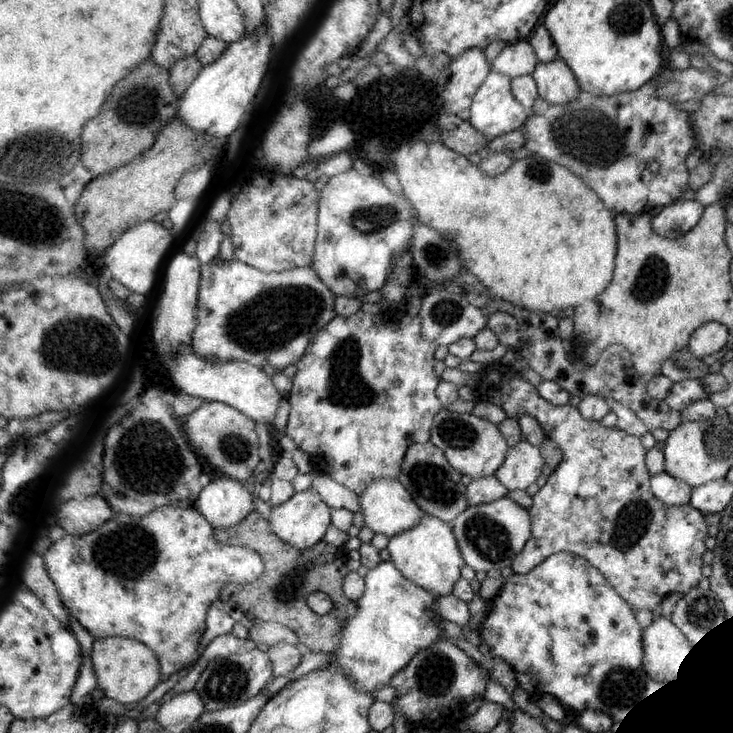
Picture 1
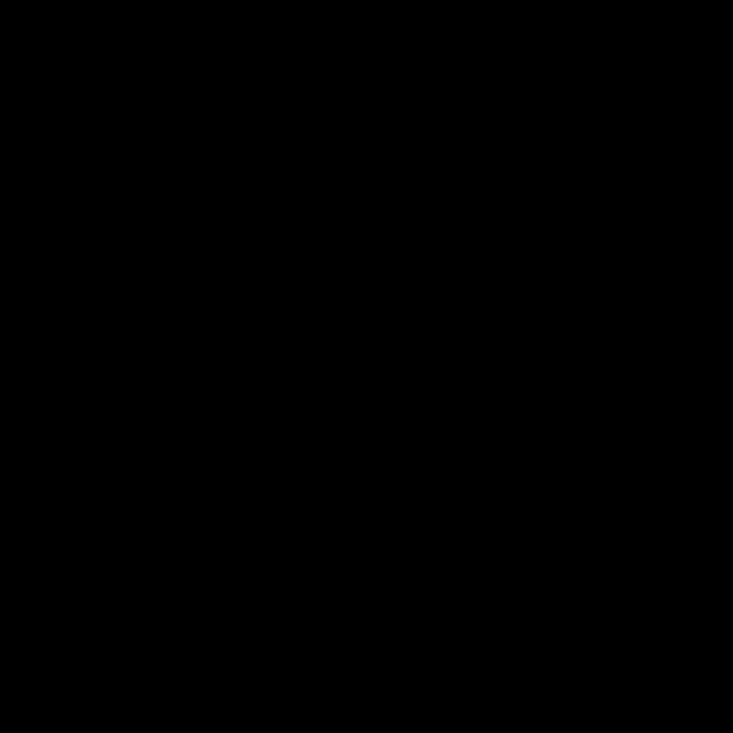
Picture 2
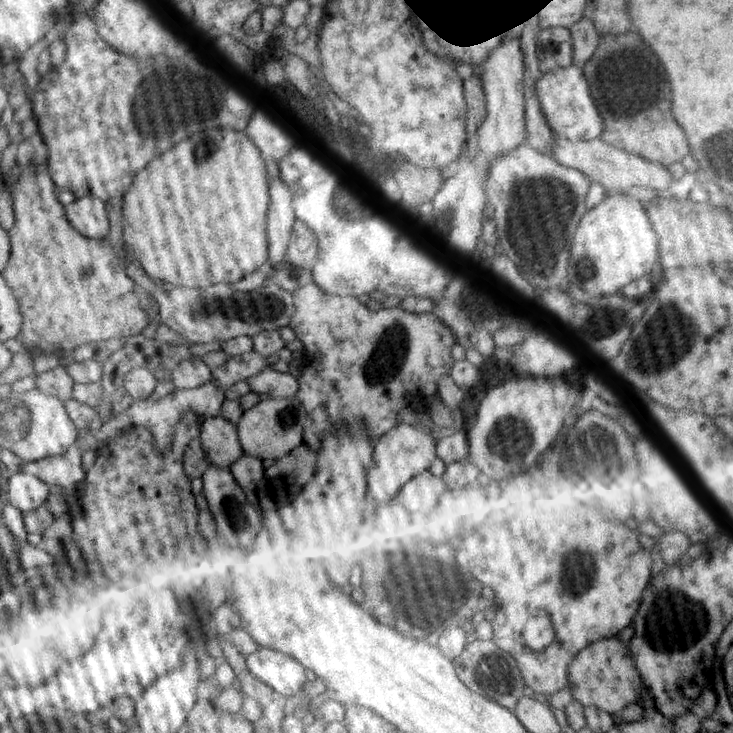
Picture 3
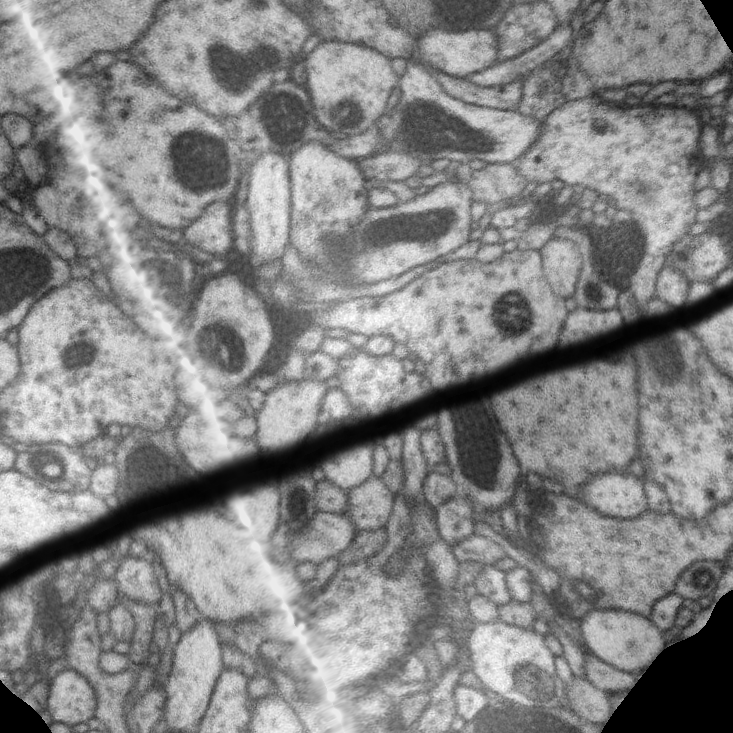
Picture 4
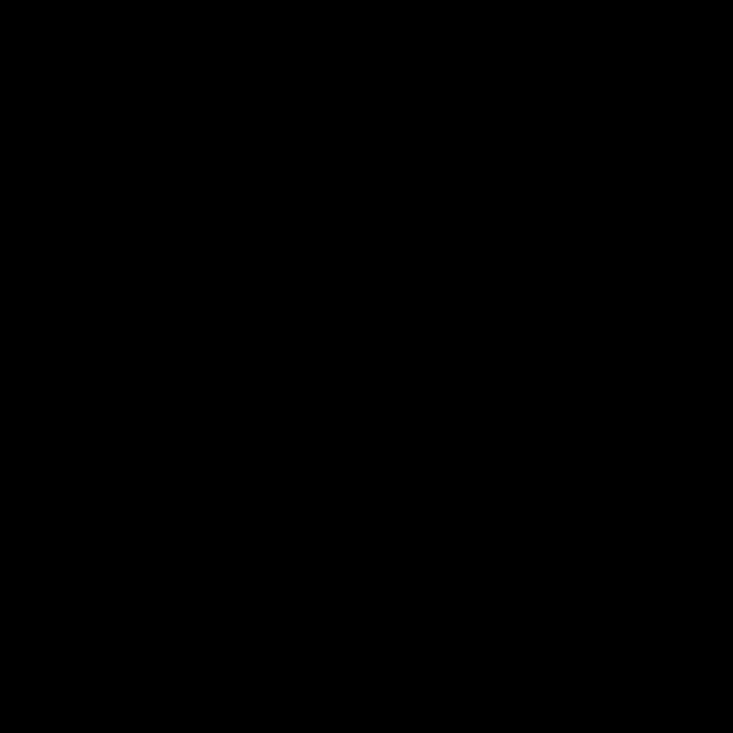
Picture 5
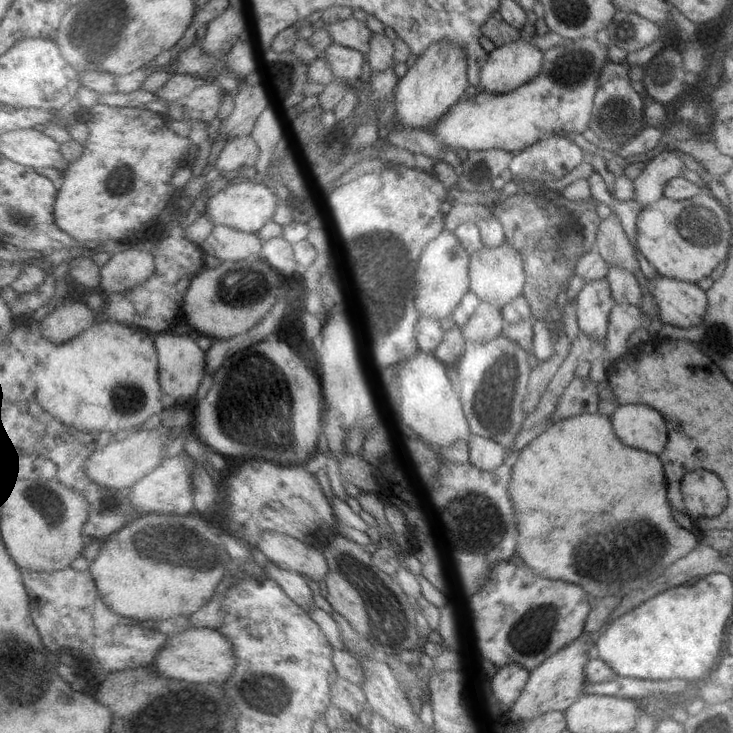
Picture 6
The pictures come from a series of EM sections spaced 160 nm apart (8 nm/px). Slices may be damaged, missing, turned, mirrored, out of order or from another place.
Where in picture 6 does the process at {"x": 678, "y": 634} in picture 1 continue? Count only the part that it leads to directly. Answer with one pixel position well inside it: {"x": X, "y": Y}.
{"x": 506, "y": 66}

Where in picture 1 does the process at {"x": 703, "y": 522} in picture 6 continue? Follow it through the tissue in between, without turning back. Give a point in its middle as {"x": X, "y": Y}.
{"x": 663, "y": 288}

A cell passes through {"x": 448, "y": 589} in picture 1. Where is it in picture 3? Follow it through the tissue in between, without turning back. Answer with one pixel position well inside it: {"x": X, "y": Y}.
{"x": 316, "y": 527}

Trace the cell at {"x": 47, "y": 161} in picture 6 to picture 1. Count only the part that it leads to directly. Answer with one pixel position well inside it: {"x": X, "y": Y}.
{"x": 126, "y": 670}

